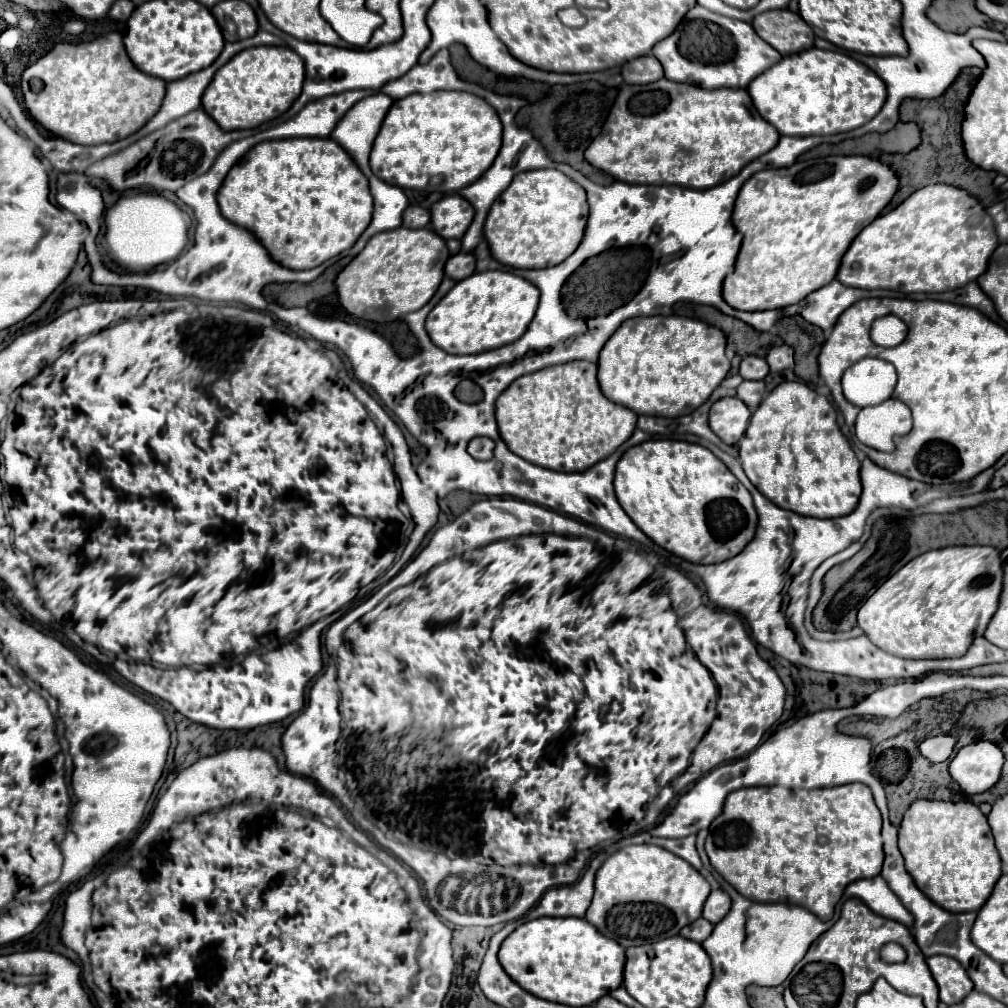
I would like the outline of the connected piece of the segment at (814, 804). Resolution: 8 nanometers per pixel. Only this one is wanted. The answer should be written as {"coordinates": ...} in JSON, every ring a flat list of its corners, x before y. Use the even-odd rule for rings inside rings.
{"coordinates":[[844,784,836,788,818,788,818,790,786,790,782,786,776,788,740,788,728,794,726,804,722,814,710,824,710,834,706,838,706,854,710,858,710,864,714,870,730,882,742,896,754,900,754,902,788,902,788,904,798,904,812,914,816,914,822,920,830,920,834,916,834,906,838,904,844,888,858,880,858,878,874,878,882,870,884,862,884,850,882,850,882,838,880,838,880,828,882,828,882,818,880,810,874,804,872,792,866,784]]}

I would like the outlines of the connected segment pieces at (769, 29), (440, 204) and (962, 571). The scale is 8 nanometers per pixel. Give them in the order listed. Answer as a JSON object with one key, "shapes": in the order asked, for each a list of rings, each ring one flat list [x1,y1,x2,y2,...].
{"shapes":[[[790,10,762,12,752,22,756,34,774,46,782,56,796,54,814,46,814,32,804,18]],[[448,194,432,204,432,228,444,240,462,238,474,220,474,206,460,194]],[[950,546,930,550,892,574,858,610,858,626,872,644,898,658,958,658,966,654,974,636,982,636,998,608,1002,564,990,546]]]}

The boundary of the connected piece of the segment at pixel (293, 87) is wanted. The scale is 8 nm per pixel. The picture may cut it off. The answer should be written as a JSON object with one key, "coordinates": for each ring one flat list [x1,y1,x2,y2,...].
{"coordinates":[[280,46,246,48,214,74,202,96,202,106,222,130,256,128,258,124,284,114,300,96,302,82,304,62,294,50]]}

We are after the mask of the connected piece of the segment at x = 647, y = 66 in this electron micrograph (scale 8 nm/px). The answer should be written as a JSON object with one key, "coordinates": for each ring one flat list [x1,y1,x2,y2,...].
{"coordinates":[[640,56,622,66,622,78,626,84,642,84,642,82,654,82,664,76,662,64,652,56]]}

